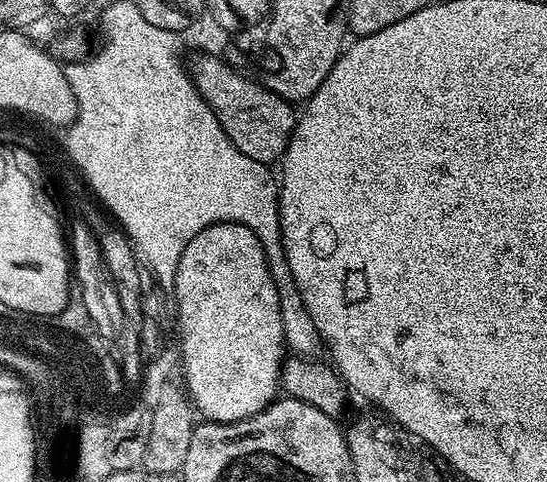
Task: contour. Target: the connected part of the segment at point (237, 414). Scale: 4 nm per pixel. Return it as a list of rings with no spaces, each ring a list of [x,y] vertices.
[[[216,223],[191,237],[187,241],[187,249],[183,249],[183,257],[179,257],[179,269],[175,269],[175,281],[171,288],[173,303],[177,306],[177,331],[181,334],[181,365],[180,370],[185,370],[183,375],[183,387],[191,400],[198,416],[204,417],[210,423],[234,423],[255,413],[259,413],[269,406],[279,395],[279,384],[281,381],[282,362],[286,358],[287,348],[283,337],[283,321],[279,317],[279,293],[275,289],[275,281],[269,272],[269,262],[265,259],[265,250],[242,223]]]

